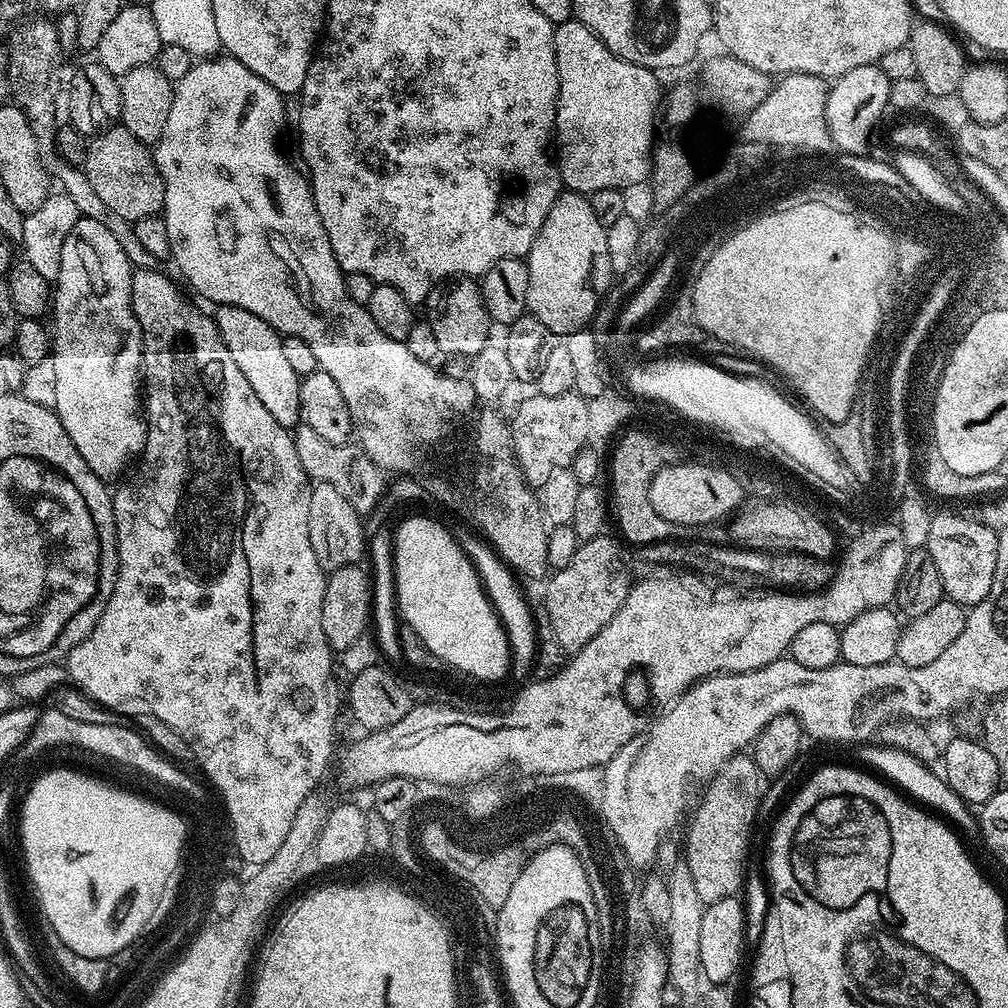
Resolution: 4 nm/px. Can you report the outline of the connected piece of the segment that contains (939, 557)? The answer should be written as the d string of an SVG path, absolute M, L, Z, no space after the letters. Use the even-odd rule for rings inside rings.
M962 514L956 516L932 516L927 552L934 560L941 579L943 595L956 604L971 606L982 602L990 594L990 582L994 582L994 566L998 566L998 532L988 529Z

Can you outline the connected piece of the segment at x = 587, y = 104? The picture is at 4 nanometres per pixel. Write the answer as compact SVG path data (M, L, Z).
M575 18L555 25L554 54L560 87L556 99L554 140L560 143L558 167L563 187L569 192L591 194L611 188L628 190L631 184L642 183L654 163L648 146L654 141L652 127L656 124L656 107L662 104L657 73L616 56L596 37L595 32Z

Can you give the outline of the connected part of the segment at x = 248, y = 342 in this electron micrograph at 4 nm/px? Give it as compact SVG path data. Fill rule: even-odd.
M219 305L215 309L214 319L216 329L226 346L230 350L230 358L242 370L246 382L250 382L250 390L258 394L262 406L284 428L292 430L301 423L300 407L298 406L298 390L301 376L294 374L293 368L288 364L286 353L282 351L282 337L275 332L258 314L250 314L250 310L242 310L242 306Z

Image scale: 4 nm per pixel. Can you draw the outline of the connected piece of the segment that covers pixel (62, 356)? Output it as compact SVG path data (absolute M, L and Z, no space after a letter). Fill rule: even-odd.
M80 218L70 230L60 250L60 272L54 281L54 312L56 308L56 332L50 336L50 365L52 364L52 396L56 399L54 411L62 426L66 426L66 434L70 434L70 442L78 446L78 454L86 458L86 466L98 474L98 478L105 482L112 482L115 476L125 475L124 467L137 455L144 451L144 442L148 439L148 426L145 413L142 411L142 365L144 362L144 343L142 342L142 330L138 326L138 318L132 309L130 298L130 286L134 267L126 256L126 250L120 245L118 239L110 234L106 227L99 222Z

